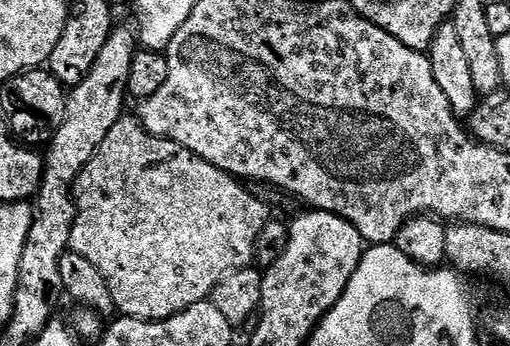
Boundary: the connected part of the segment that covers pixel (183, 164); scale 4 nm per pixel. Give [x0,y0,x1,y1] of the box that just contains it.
[69,116,269,322]

